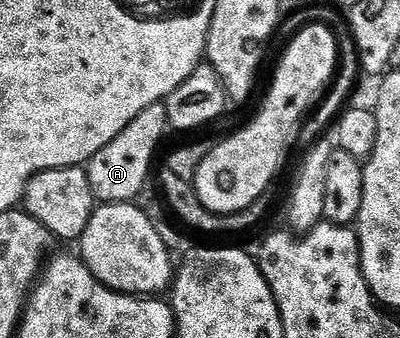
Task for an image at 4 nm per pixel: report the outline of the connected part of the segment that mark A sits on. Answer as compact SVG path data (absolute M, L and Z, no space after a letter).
M164 104L152 105L145 109L111 143L107 143L101 150L89 158L87 172L89 181L93 184L94 194L105 203L133 203L138 200L137 196L145 189L149 181L149 172L153 169L153 156L165 137L165 132L170 132L169 116Z

